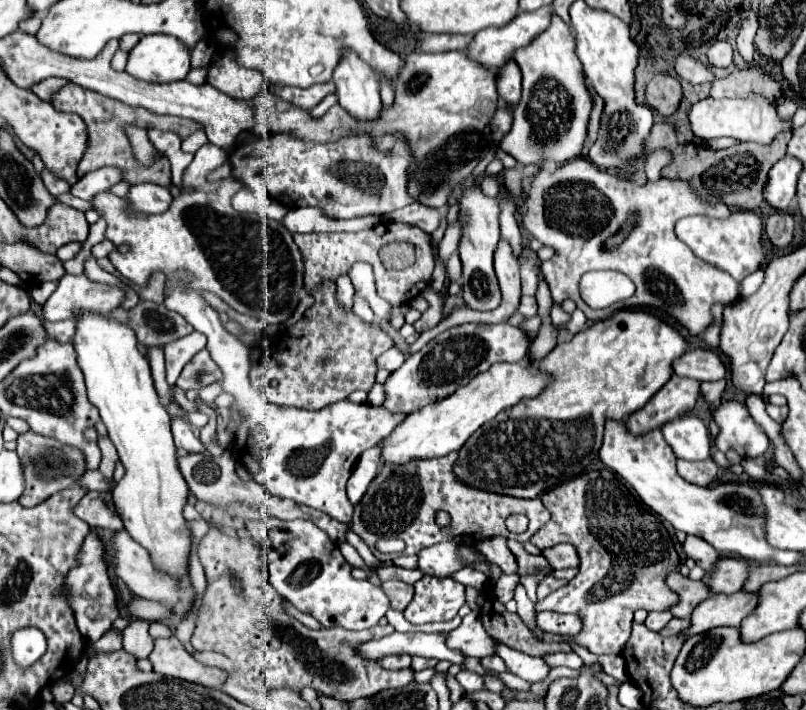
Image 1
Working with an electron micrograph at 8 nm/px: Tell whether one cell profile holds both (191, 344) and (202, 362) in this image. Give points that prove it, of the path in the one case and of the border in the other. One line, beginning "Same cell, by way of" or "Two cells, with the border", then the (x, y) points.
Two cells, with the border (176, 384), (182, 369), (190, 362), (190, 359), (196, 353), (206, 348)

